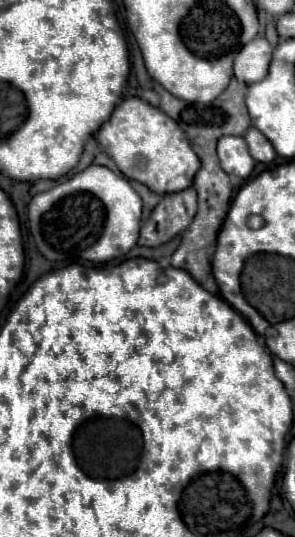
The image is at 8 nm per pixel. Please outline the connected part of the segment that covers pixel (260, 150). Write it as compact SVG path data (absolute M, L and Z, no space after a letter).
M251 127L245 133L245 141L249 145L249 153L253 155L253 159L261 161L261 163L271 163L275 159L275 149L273 145L267 141L267 137L263 133L259 133L255 127Z

